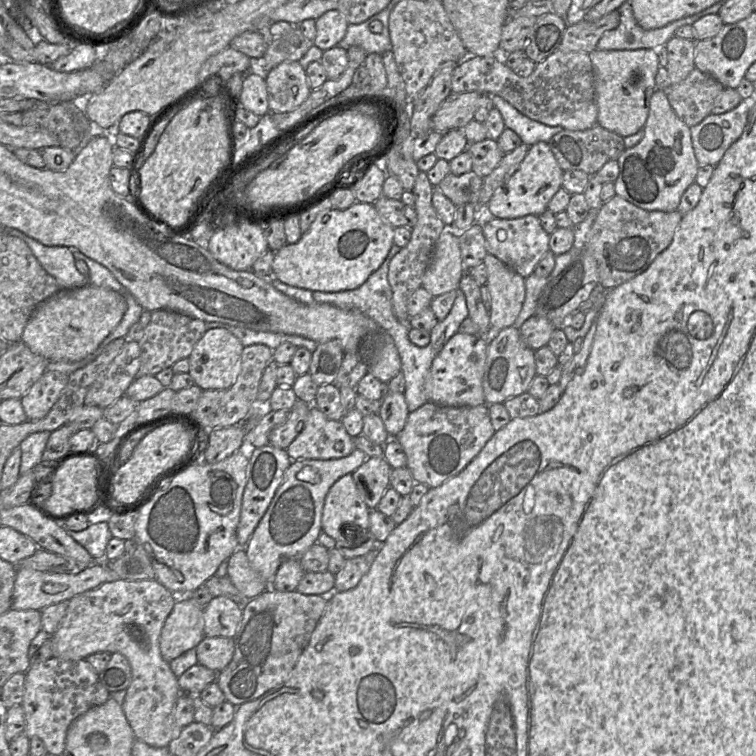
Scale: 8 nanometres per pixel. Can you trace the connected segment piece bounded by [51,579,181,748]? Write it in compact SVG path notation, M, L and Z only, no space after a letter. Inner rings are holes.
M119 579L107 582L72 597L68 601L66 615L57 631L51 636L54 657L64 660L86 659L89 655L98 652L120 653L128 659L132 670L132 681L126 689L122 709L135 738L156 748L167 747L181 731L176 726L173 716L177 698L181 694L178 677L162 657L159 644L162 628L176 600L177 596L156 580Z

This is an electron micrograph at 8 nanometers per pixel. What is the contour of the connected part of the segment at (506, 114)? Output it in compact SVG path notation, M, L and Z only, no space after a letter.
M490 95L494 104L503 118L504 125L517 133L522 143L531 146L537 142L549 140L561 132L564 128L561 126L548 126L541 122L530 119L520 113L506 100L497 95Z

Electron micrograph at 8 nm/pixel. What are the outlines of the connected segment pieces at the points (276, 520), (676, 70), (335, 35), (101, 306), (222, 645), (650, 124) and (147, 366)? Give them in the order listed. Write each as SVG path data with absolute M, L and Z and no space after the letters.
M355 449L350 455L330 460L296 460L286 470L266 513L243 548L251 567L271 584L280 565L292 558L300 558L322 532L322 512L330 487L341 477L355 472L369 458Z
M673 36L665 44L667 48L667 72L670 85L683 81L695 68L696 41Z
M329 10L316 20L316 37L313 44L325 51L338 45L344 38L349 23L338 10Z
M91 284L64 288L35 308L24 328L21 342L48 361L79 361L100 346L120 323L126 310L125 298L112 289Z
M204 637L196 646L198 664L215 672L222 671L232 660L235 644L229 637Z
M654 91L643 138L635 146L625 148L617 161L619 175L614 185L618 196L645 210L677 210L681 196L695 182L700 166L694 153L690 127L674 112L665 91Z
M170 310L151 312L150 321L138 341L141 348L141 365L134 379L142 376L155 376L160 371L171 368L181 359L188 358L196 343L207 331L206 322Z

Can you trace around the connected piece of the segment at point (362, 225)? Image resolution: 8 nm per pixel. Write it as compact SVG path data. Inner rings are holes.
M355 202L345 210L330 209L319 213L296 243L287 243L275 252L272 270L279 281L293 287L322 292L353 290L380 267L394 244L393 237L394 228L381 217L373 204Z

